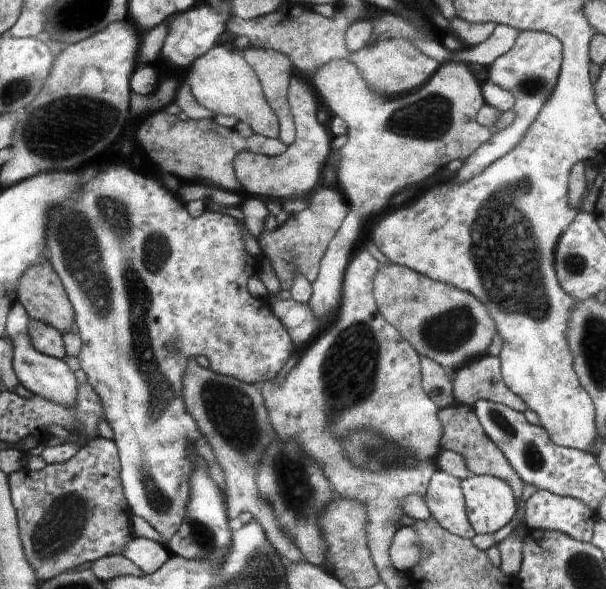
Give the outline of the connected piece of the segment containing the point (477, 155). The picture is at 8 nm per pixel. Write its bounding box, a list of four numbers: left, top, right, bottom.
[449,30,564,184]

